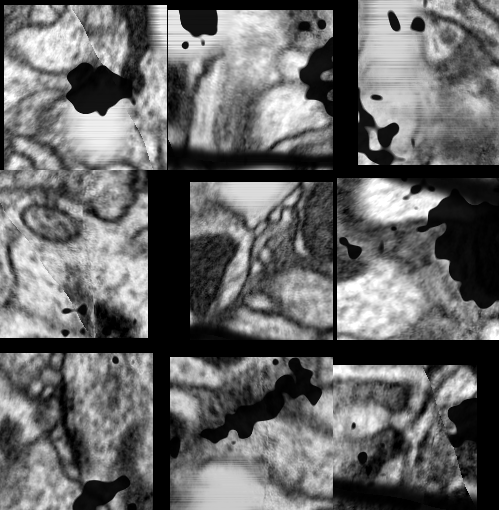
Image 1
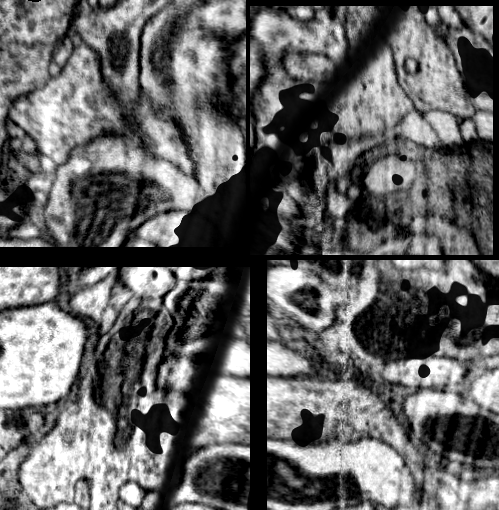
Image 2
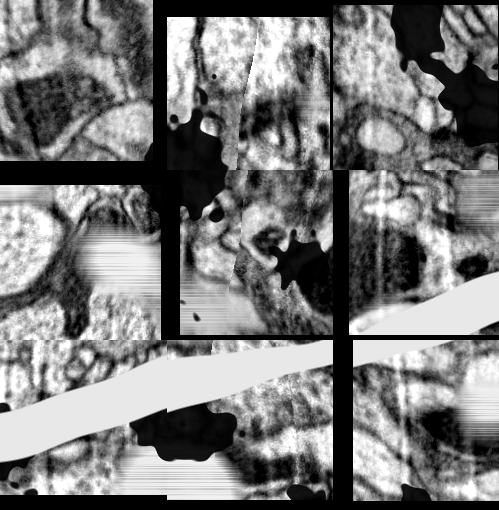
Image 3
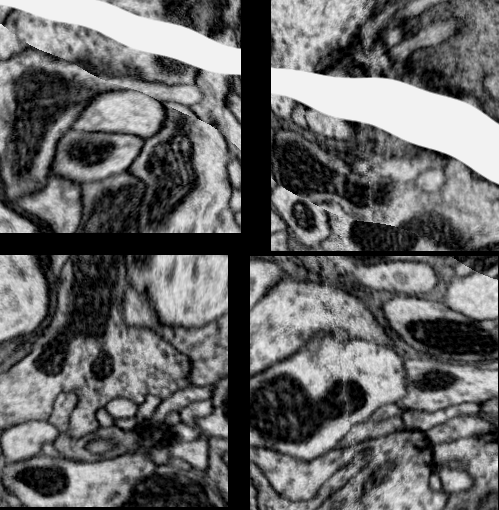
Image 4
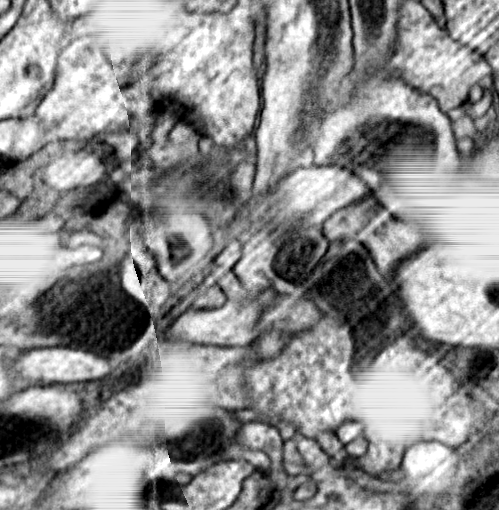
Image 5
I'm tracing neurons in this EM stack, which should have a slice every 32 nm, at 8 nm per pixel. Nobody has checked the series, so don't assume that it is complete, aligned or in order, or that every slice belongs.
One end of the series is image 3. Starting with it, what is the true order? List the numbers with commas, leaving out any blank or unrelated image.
3, 5, 2, 1, 4

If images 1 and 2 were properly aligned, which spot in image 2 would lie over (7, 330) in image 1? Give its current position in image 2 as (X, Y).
(420, 130)

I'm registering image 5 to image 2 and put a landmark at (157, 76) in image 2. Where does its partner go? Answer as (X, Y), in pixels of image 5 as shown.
(334, 31)

